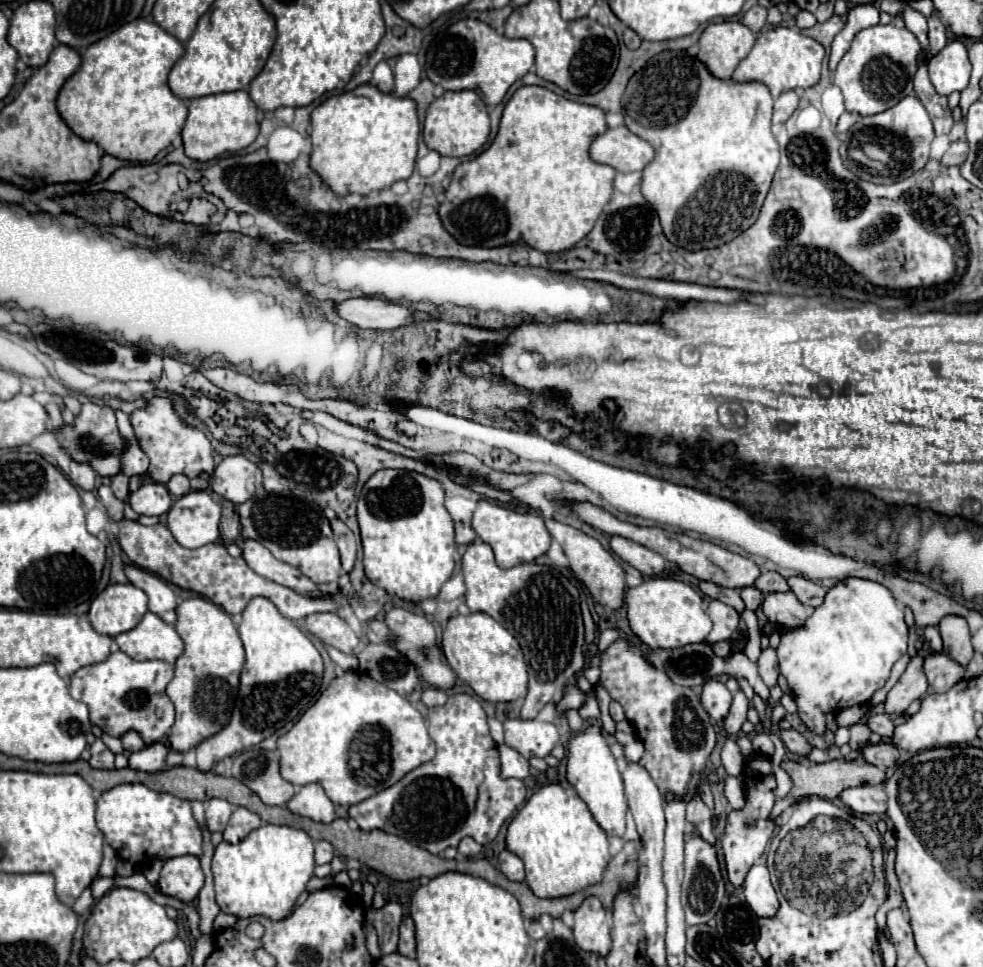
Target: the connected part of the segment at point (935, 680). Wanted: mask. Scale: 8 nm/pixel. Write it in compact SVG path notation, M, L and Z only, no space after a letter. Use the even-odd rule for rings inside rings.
M944 653L926 655L922 665L924 665L924 673L926 673L928 683L934 689L934 693L948 691L952 685L956 685L964 677L964 671L966 671L964 665L952 661Z

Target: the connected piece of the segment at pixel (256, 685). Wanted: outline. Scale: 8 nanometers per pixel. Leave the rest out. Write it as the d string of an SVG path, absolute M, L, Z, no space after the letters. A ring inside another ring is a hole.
M254 597L242 613L238 633L246 649L246 665L240 677L240 697L230 723L196 747L198 769L204 773L212 771L216 761L256 745L286 723L296 721L312 705L322 683L324 669L318 649L294 621L280 615L272 601Z

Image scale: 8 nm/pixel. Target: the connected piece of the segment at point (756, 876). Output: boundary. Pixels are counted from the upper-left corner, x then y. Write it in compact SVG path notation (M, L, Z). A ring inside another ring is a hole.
M764 863L752 865L744 879L744 895L758 917L774 917L778 911L778 895L772 887L770 873Z

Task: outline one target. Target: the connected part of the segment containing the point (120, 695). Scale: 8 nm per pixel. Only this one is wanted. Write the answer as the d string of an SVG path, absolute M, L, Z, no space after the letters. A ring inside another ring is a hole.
M116 651L110 653L110 657L102 663L78 669L70 679L70 695L88 705L90 721L98 725L104 733L112 737L122 737L126 731L136 731L140 733L146 745L152 745L160 741L174 725L174 705L166 695L166 685L172 681L172 677L174 677L174 665L166 661L134 661L126 653Z

